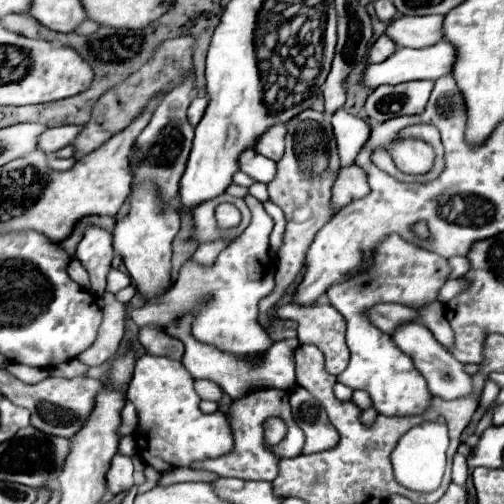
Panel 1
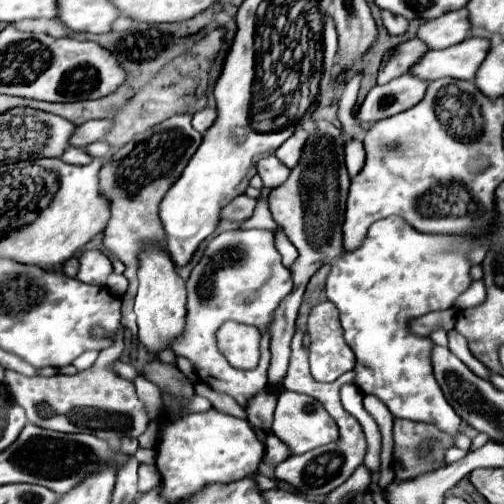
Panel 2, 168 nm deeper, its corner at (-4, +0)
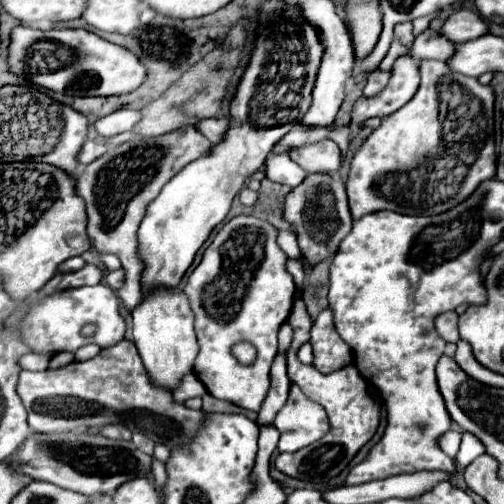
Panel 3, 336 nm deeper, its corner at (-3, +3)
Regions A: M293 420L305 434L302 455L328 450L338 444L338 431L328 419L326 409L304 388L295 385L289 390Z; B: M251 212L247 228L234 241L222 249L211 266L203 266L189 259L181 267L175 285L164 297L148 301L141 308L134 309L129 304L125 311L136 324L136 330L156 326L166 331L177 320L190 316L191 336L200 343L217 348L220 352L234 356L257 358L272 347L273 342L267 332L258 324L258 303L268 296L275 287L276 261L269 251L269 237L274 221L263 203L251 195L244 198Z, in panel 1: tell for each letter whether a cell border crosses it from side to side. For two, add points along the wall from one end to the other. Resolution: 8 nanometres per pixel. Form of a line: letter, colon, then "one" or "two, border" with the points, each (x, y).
A: one
B: one

